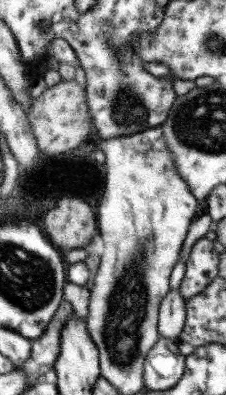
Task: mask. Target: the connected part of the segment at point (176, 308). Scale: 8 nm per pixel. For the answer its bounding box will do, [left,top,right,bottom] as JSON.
[157,289,186,341]

